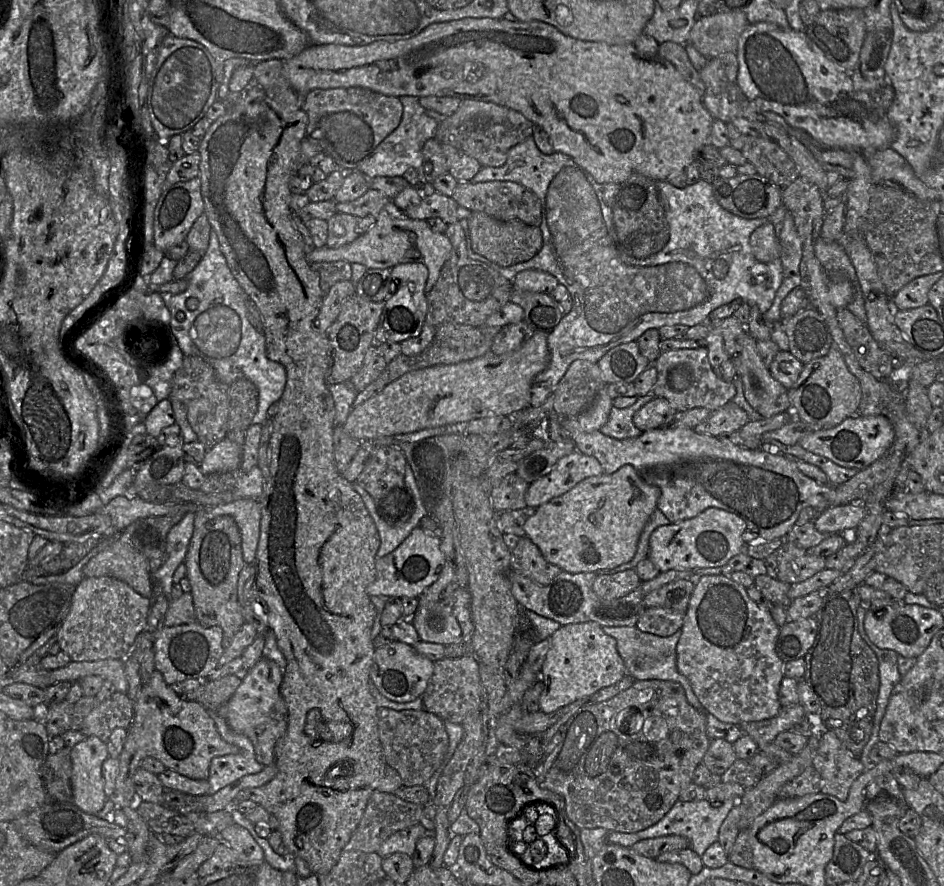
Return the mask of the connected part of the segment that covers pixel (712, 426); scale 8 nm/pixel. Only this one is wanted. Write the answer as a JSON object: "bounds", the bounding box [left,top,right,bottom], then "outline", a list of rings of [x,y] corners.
{"bounds":[693,401,749,436],"outline":[[[733,401],[712,411],[710,415],[693,429],[697,433],[711,436],[728,436],[739,431],[749,420],[747,413]]]}

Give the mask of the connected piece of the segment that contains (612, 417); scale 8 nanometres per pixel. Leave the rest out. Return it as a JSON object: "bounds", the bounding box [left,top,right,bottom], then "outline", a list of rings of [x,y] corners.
{"bounds":[600,391,654,439],"outline":[[[652,391],[644,396],[639,396],[636,402],[627,408],[612,407],[607,422],[600,431],[616,439],[635,438],[643,431],[633,423],[633,415],[645,404],[654,398]]]}

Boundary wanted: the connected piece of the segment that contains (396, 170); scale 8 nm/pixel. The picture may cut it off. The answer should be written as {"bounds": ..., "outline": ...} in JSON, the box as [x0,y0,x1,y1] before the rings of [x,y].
{"bounds":[357,96,439,180],"outline":[[[402,96],[399,98],[403,105],[403,117],[399,126],[384,139],[368,158],[357,166],[357,169],[370,180],[377,176],[403,177],[409,168],[415,168],[416,163],[421,160],[424,143],[428,139],[436,137],[439,123],[427,115],[426,109],[419,103],[419,98],[414,96]]]}

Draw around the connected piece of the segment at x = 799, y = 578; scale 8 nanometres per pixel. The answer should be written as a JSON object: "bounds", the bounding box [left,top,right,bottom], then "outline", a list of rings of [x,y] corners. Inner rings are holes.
{"bounds":[764,541,825,583],"outline":[[[783,541],[782,545],[764,559],[767,575],[787,583],[803,582],[825,568],[825,558],[809,555],[806,550]]]}

